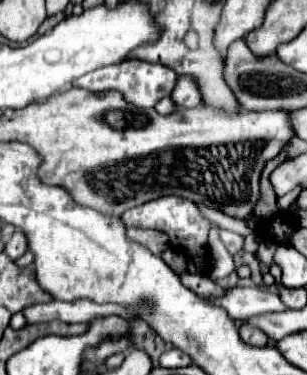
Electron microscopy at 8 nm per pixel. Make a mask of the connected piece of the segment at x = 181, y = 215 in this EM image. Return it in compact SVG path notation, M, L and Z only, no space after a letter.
M160 196L154 198L146 204L140 204L136 208L130 208L122 214L122 220L126 226L142 226L142 228L154 228L162 230L170 236L170 244L176 250L182 250L186 256L192 254L200 266L204 266L206 260L206 240L208 240L208 230L210 230L210 220L200 212L200 208L180 196Z

